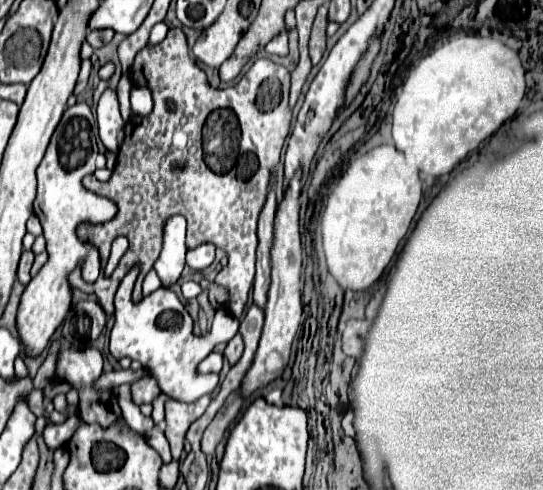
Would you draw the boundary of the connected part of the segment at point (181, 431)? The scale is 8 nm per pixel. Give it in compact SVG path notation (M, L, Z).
M203 396L191 404L177 402L177 400L169 400L165 404L165 420L167 420L165 436L171 444L173 460L179 460L179 456L183 452L183 440L185 440L187 428L205 412L209 402L211 402L211 396Z

